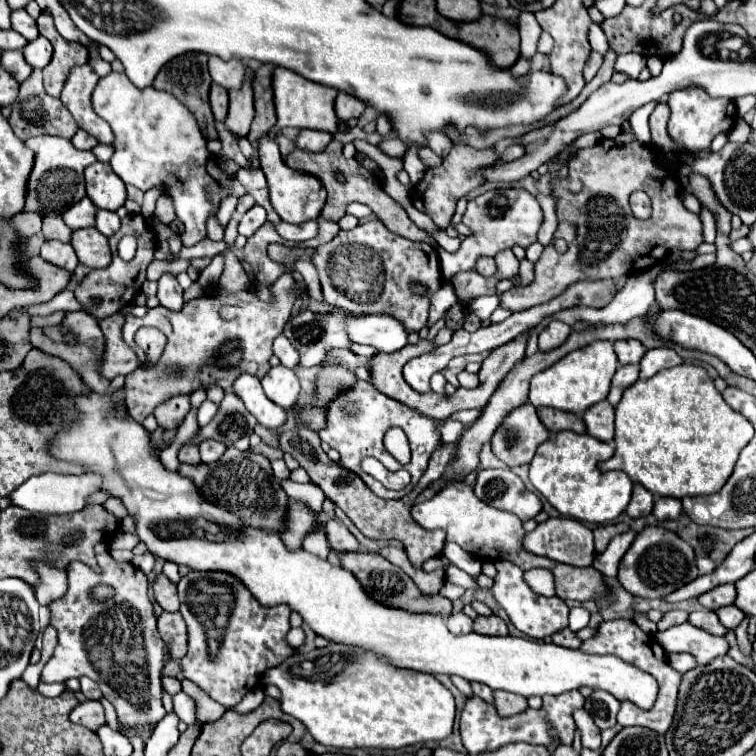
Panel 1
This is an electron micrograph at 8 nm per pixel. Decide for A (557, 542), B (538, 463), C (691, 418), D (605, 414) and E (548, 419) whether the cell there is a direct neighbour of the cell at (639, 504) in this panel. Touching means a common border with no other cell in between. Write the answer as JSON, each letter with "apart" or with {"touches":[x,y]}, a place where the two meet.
{"A":"apart","B":{"touches":[630,497]},"C":{"touches":[645,488]},"D":"apart","E":"apart"}

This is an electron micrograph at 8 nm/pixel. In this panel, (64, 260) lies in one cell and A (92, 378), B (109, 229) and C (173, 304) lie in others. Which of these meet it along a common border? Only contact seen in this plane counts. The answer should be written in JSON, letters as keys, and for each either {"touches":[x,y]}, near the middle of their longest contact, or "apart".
{"A":"apart","B":"apart","C":"apart"}

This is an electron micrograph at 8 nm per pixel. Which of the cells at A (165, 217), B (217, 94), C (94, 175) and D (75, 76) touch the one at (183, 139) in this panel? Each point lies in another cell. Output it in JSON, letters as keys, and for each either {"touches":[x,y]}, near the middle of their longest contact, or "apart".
{"A":{"touches":[172,203]},"B":"apart","C":{"touches":[116,174]},"D":{"touches":[97,114]}}

